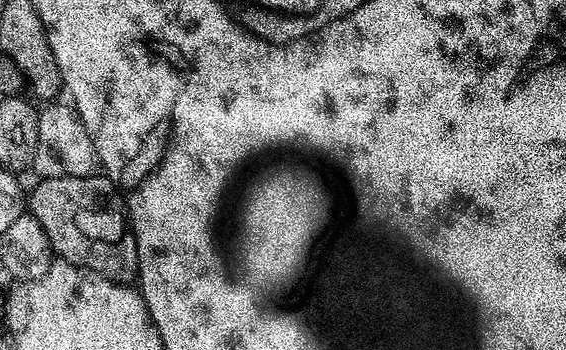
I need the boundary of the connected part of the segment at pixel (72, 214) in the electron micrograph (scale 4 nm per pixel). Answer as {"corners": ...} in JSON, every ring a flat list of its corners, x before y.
{"corners":[[51,177,38,180,36,183,38,185,34,187,33,193,31,189,28,194,27,209,42,224,50,239,50,246,60,260,118,283,129,283,137,277,137,240,129,223,124,196,108,177]]}

